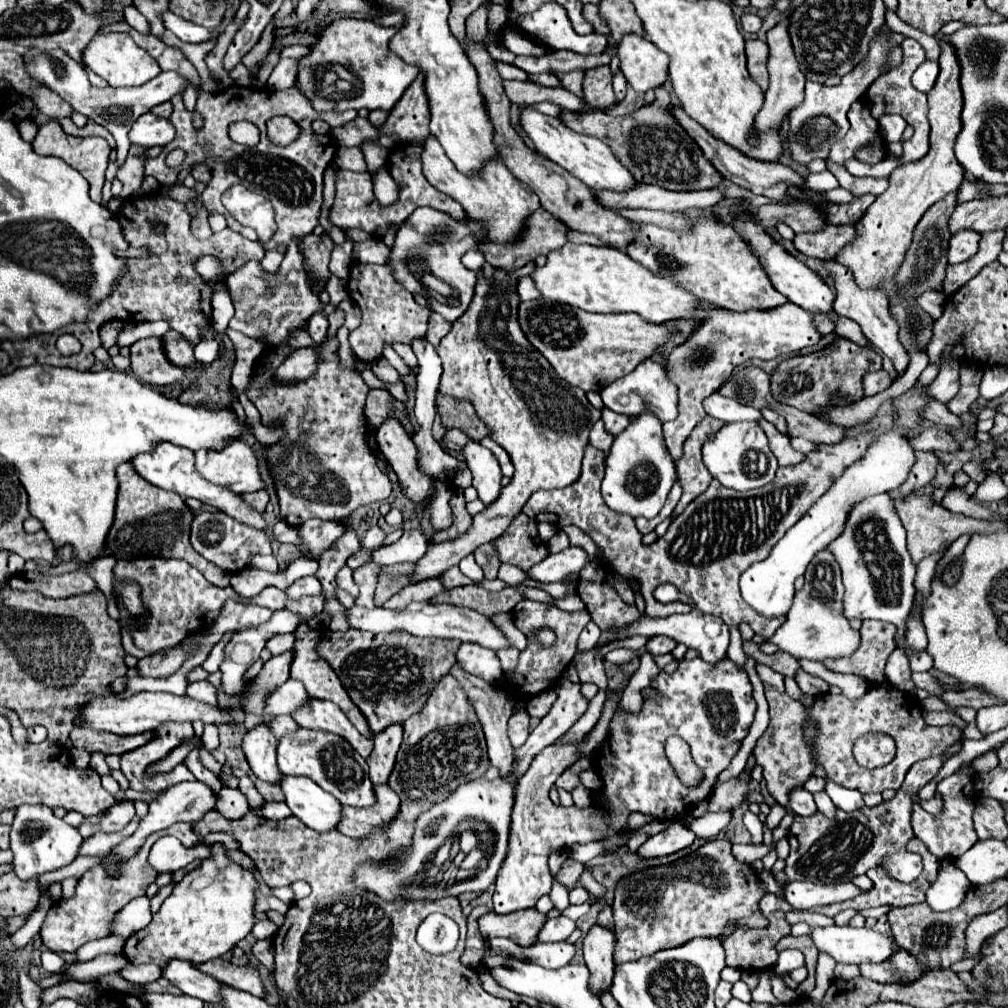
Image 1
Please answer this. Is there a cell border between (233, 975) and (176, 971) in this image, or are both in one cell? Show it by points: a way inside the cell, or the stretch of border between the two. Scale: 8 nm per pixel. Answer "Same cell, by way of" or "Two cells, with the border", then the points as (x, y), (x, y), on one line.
Two cells, with the border (196, 965), (201, 972), (213, 976), (213, 978), (224, 982), (226, 985)

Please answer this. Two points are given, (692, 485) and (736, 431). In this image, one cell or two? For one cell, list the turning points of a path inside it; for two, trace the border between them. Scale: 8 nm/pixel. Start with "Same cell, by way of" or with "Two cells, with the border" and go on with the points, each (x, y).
Two cells, with the border (714, 479), (705, 464), (703, 464), (702, 447), (714, 433), (717, 433), (724, 426), (724, 423)

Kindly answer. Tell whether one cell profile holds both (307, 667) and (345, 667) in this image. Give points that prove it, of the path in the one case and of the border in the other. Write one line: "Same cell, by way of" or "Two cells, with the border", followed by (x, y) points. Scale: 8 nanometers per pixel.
Two cells, with the border (314, 646), (316, 653), (321, 658), (324, 658), (337, 673), (339, 680), (343, 683), (354, 705), (357, 706), (365, 718)

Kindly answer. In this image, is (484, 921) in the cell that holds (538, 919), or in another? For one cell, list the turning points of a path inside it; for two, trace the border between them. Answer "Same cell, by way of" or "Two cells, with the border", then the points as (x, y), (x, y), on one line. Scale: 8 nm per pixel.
Same cell, by way of (511, 928)

